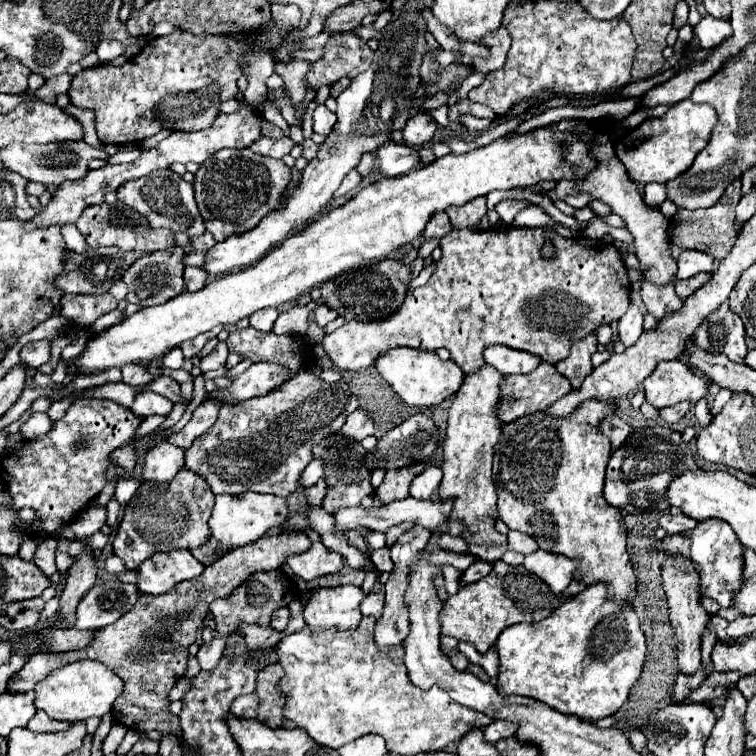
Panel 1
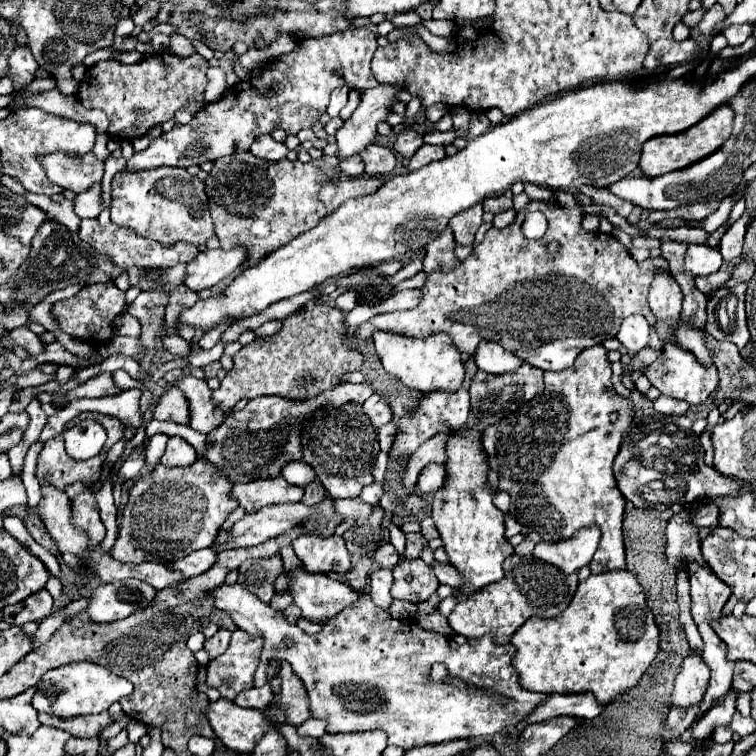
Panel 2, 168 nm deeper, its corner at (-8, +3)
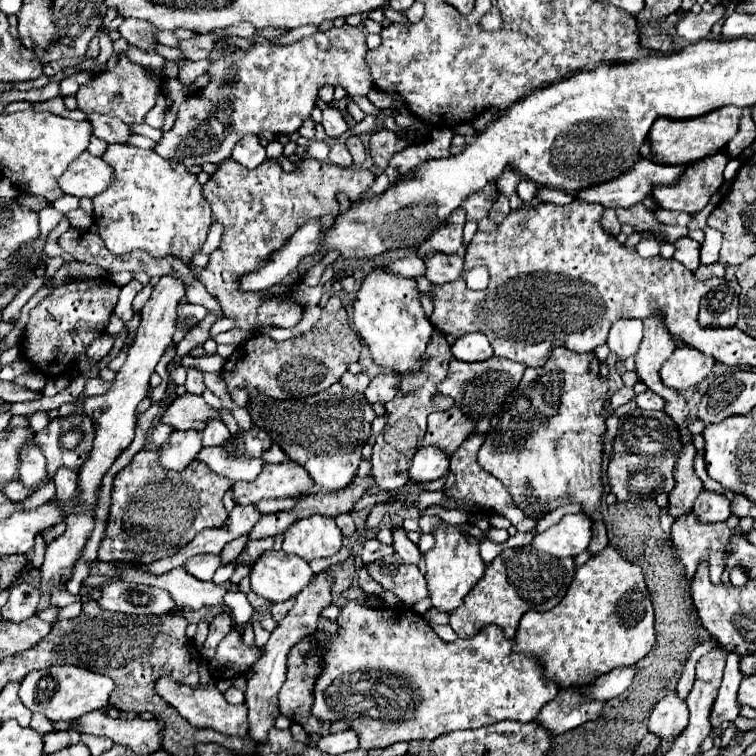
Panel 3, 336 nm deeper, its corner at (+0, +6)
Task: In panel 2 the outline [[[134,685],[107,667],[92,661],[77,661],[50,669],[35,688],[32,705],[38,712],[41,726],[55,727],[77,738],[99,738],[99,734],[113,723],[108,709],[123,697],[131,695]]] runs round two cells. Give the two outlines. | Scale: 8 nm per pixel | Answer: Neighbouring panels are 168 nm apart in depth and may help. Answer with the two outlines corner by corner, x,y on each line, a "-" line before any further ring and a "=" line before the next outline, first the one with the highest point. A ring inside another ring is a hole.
77,661
44,673
35,688
32,705
40,713
68,719
102,713
133,691
134,685
131,681
112,673
107,667
92,661
=
107,710
102,713
71,717
68,719
61,719
49,713
40,712
38,712
37,716
41,726
55,727
77,738
99,738
102,730
113,723
111,714
108,714

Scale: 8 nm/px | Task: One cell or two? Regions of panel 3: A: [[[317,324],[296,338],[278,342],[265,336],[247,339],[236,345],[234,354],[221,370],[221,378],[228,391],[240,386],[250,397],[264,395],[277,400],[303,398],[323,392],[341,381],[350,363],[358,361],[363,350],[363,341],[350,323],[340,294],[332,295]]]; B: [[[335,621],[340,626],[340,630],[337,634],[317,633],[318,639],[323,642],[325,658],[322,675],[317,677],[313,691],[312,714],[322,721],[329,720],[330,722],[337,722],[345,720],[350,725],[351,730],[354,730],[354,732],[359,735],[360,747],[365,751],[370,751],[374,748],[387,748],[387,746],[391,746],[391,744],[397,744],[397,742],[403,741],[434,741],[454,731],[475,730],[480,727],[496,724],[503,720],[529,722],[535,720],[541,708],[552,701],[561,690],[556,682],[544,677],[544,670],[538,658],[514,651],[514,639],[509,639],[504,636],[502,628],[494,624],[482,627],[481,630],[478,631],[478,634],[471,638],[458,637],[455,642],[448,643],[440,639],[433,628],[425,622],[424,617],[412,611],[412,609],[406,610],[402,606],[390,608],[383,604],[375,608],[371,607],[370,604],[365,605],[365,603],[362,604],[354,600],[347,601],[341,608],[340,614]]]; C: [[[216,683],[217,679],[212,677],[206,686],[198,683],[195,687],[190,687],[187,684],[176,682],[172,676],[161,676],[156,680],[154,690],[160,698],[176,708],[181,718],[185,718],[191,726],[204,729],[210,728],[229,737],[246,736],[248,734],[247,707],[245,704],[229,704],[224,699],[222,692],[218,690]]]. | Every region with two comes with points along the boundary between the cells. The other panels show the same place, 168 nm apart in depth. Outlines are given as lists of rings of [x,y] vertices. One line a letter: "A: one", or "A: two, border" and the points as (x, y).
A: one
B: one
C: one

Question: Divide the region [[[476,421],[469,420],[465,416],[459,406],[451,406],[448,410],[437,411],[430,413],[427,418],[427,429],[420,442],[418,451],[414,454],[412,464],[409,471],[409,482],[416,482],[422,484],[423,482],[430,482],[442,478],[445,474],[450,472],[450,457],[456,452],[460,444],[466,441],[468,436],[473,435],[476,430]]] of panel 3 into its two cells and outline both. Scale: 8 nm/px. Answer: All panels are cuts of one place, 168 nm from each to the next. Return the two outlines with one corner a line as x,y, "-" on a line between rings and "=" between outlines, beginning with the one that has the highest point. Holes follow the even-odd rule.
456,405
445,411
430,413
420,447
436,446
451,455
468,436
473,435
476,424
476,421
469,420
=
436,446
418,447
409,471
409,482
422,484
442,478
450,472
451,455

